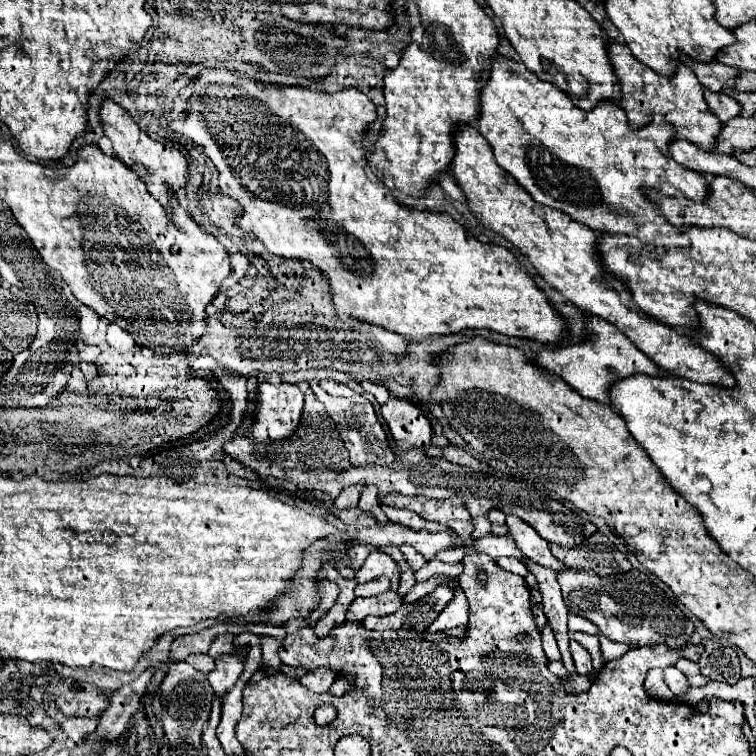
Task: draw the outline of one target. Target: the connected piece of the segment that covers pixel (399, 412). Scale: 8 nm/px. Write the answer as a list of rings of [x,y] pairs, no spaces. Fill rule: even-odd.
[[[391,397],[391,399],[381,407],[381,415],[383,415],[383,419],[387,421],[387,427],[389,427],[393,439],[395,439],[395,443],[397,443],[397,447],[399,447],[401,451],[409,451],[409,449],[415,449],[415,447],[427,449],[427,447],[431,445],[431,435],[433,435],[433,431],[431,431],[431,421],[429,421],[429,417],[427,417],[417,405],[411,403],[409,399]]]

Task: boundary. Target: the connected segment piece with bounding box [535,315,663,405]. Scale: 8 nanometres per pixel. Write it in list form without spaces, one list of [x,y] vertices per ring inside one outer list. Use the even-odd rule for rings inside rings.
[[[587,315],[587,329],[589,329],[589,341],[559,347],[559,351],[539,351],[535,363],[561,377],[571,389],[575,389],[585,399],[593,399],[605,405],[611,405],[609,389],[613,383],[631,375],[649,375],[649,377],[663,375],[661,367],[655,365],[643,351],[639,351],[627,339],[627,335],[623,335],[615,325],[599,317]]]

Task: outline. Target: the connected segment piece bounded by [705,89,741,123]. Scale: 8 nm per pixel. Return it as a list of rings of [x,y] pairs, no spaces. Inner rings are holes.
[[[705,89],[705,99],[707,99],[709,109],[711,109],[723,123],[731,121],[735,115],[741,113],[739,103],[737,103],[733,97],[725,95],[725,93],[711,93],[711,91]]]

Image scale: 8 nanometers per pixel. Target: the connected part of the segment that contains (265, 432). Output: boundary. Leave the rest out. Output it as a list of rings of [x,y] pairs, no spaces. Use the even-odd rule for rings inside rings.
[[[259,383],[257,421],[251,437],[261,441],[281,441],[295,433],[303,411],[303,393],[291,383]]]

